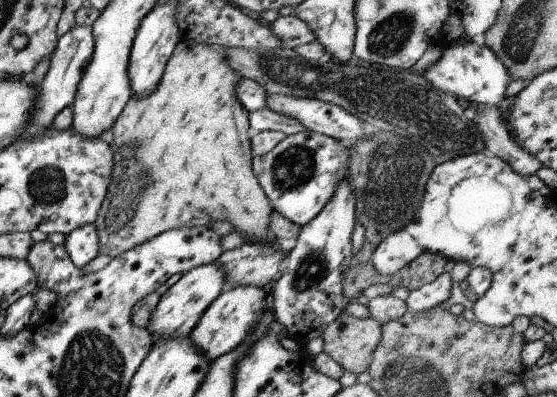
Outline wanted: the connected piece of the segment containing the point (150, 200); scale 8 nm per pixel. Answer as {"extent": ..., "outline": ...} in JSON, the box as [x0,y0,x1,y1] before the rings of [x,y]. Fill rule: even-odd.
{"extent":[94,37,277,258],"outline":[[[189,37],[180,39],[175,46],[175,50],[173,50],[173,54],[171,54],[171,58],[167,62],[167,66],[157,88],[155,88],[155,92],[151,92],[145,98],[132,94],[123,112],[121,112],[119,118],[115,121],[112,128],[113,143],[110,144],[111,150],[113,150],[111,182],[109,182],[109,188],[107,188],[107,194],[105,195],[105,200],[102,202],[101,210],[97,214],[97,220],[94,222],[99,237],[99,255],[107,254],[107,256],[115,258],[148,240],[153,240],[153,238],[168,230],[189,226],[209,227],[213,221],[230,222],[231,226],[235,228],[235,232],[239,232],[239,236],[241,234],[245,236],[247,244],[271,244],[271,242],[275,242],[277,236],[275,227],[272,227],[275,216],[269,205],[267,195],[263,192],[263,188],[261,188],[252,169],[253,154],[250,141],[252,131],[249,124],[248,112],[239,104],[239,100],[235,96],[235,86],[237,86],[240,76],[237,72],[233,72],[233,68],[227,64],[227,60],[221,54],[220,48],[212,47],[205,43],[193,42]]]}

